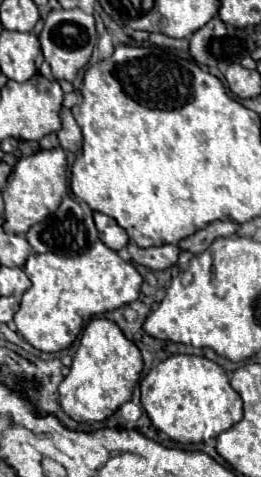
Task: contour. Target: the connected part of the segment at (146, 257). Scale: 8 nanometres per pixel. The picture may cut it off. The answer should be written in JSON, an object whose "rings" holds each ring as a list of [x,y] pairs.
{"rings":[[[133,240],[127,244],[127,250],[137,264],[143,264],[151,270],[171,268],[173,264],[177,264],[177,258],[181,254],[181,248],[177,244],[165,244],[159,248],[141,248],[133,244]]]}

